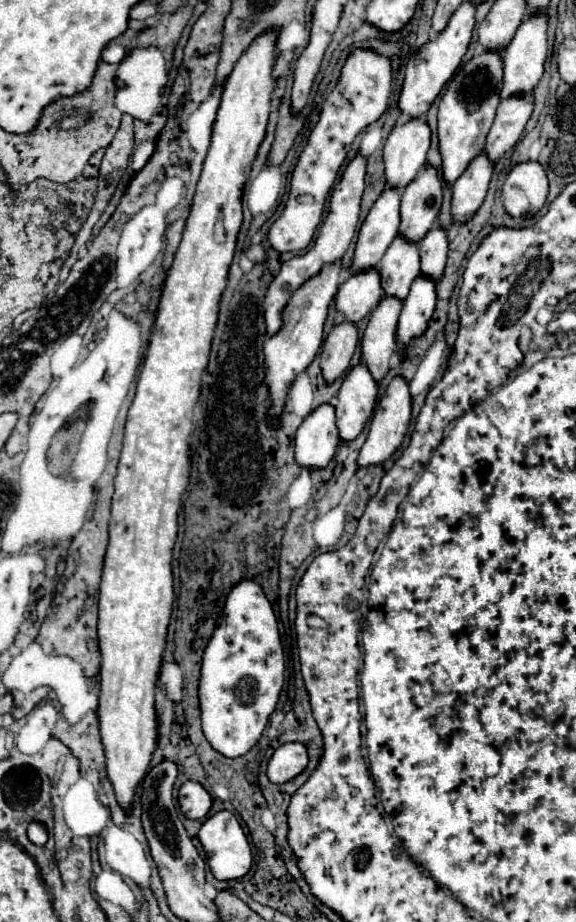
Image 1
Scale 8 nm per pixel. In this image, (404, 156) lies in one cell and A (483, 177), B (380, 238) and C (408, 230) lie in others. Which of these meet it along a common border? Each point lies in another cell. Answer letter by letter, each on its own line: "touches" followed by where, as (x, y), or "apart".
A: apart
B: touches (394, 186)
C: touches (415, 176)

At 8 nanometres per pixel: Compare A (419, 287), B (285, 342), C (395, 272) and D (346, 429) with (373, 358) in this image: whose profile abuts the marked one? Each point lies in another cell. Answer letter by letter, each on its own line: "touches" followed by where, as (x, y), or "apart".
A: touches (397, 324)
B: apart
C: touches (394, 296)
D: touches (369, 371)

